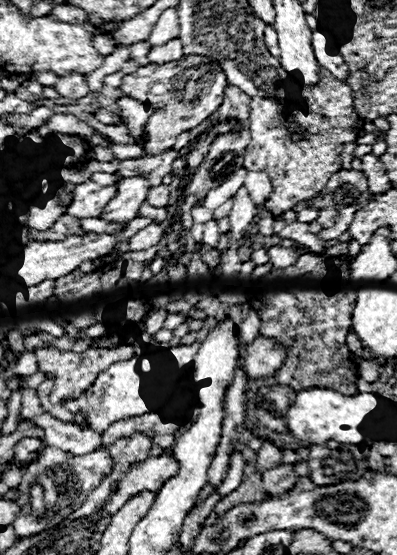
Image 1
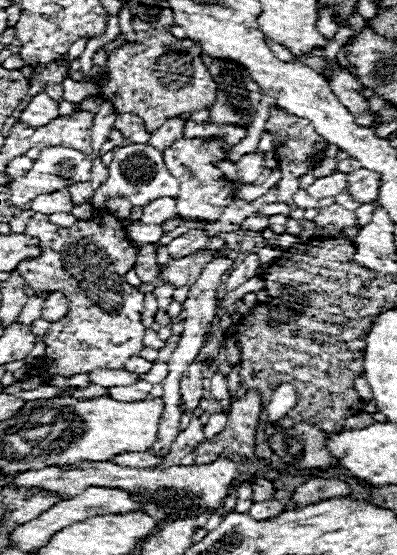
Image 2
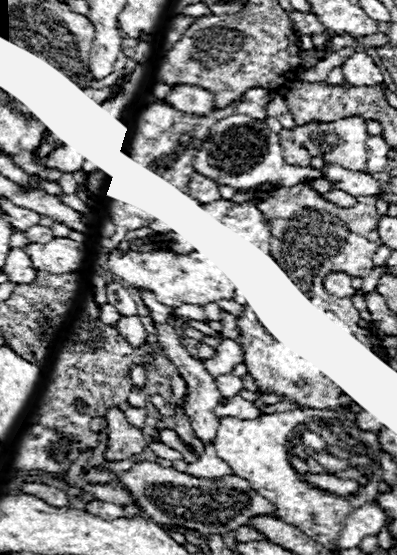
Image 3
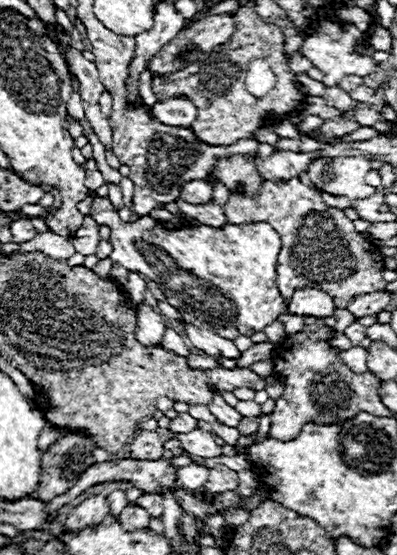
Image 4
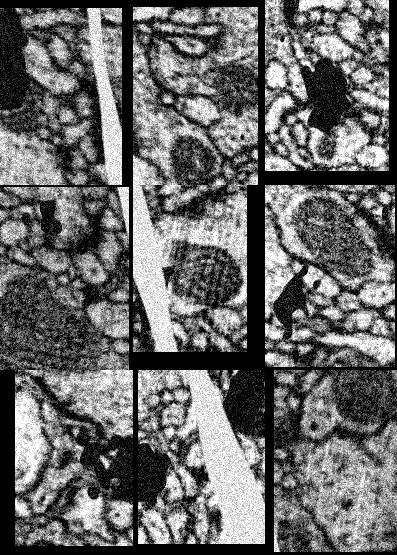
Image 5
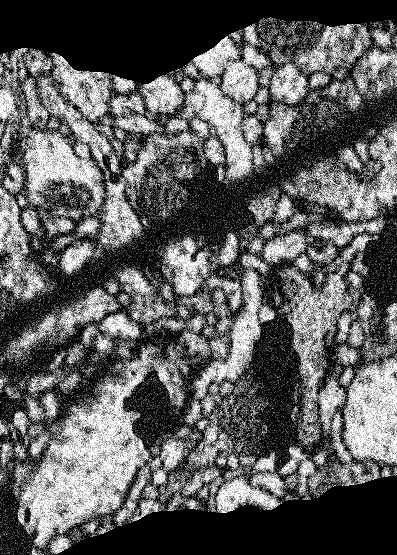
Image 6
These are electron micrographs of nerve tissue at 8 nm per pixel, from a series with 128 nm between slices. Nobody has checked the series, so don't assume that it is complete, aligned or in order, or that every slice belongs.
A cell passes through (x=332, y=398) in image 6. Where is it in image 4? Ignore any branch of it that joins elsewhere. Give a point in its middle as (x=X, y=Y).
(x=67, y=461)

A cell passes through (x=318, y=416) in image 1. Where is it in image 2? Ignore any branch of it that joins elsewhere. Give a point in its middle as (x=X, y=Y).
(x=394, y=454)

